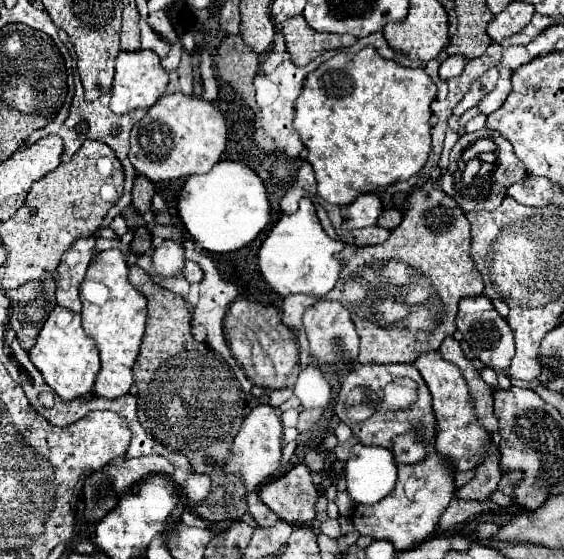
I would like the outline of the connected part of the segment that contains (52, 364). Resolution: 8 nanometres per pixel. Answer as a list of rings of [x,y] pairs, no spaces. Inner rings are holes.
[[[55,306],[55,310],[49,314],[37,338],[37,344],[29,350],[29,356],[31,356],[31,362],[37,366],[37,370],[43,374],[45,382],[57,392],[61,400],[67,400],[67,402],[89,394],[93,390],[95,376],[101,368],[95,340],[89,338],[81,328],[81,314],[75,314],[61,306]]]

